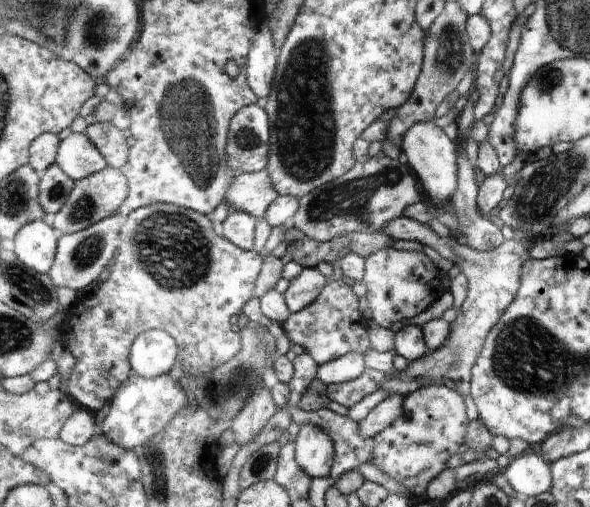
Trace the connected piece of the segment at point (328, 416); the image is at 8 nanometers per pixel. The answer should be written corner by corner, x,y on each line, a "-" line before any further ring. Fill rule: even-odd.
285,405
285,407
276,407
276,411
281,411
285,409
293,423
298,425
315,425
319,429
323,429
329,437
331,437
334,449
335,449
335,461
331,466
330,476
333,477
334,481
337,481
337,477
345,475
348,471
351,471
363,463
371,464
371,451
373,451
373,438
361,437
359,429
357,429
355,421
353,421
349,416
340,416
339,414
333,412
329,408
323,407
323,409
317,409
317,411
306,412
299,407
293,405

